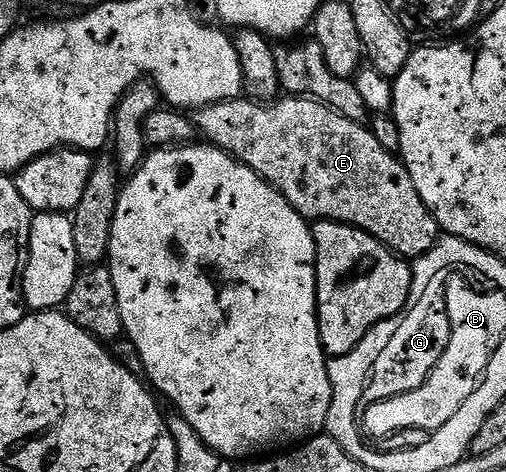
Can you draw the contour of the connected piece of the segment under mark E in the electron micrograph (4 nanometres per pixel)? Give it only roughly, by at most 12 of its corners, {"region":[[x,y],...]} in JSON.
{"region":[[218,101],[197,129],[308,222],[404,259],[441,236],[402,160],[320,101]]}

